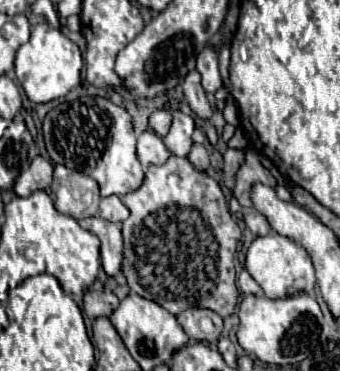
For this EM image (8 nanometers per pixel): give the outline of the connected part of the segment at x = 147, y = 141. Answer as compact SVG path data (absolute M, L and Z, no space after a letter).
M147 129L145 133L139 135L137 157L139 157L139 161L141 161L143 167L163 165L171 157L171 151L165 147L163 139L157 133L153 133L151 129Z

